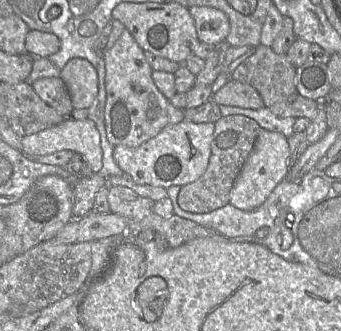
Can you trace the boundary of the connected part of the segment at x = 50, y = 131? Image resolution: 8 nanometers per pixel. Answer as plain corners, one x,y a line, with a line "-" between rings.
88,118
81,120
63,120
59,124
45,130
21,137
21,144
21,152
29,158
36,158
61,150
71,150
74,153
82,155
94,173
99,172
102,168
100,136
95,123

